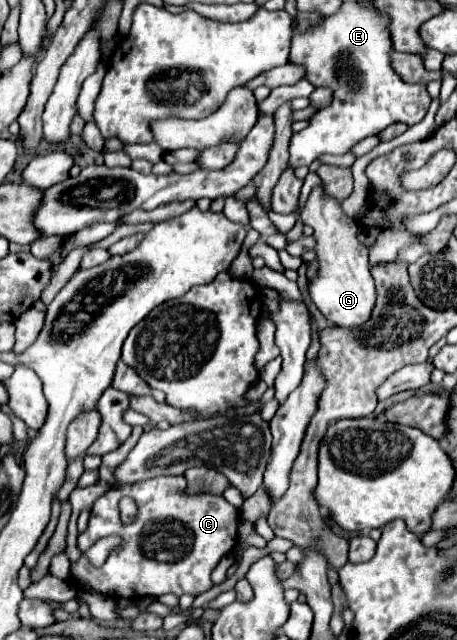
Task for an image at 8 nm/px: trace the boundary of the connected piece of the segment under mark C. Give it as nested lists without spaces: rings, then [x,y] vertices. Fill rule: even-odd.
[[[156,476],[136,484],[122,484],[100,496],[92,506],[86,532],[78,536],[78,550],[82,552],[82,556],[70,564],[72,582],[78,582],[84,588],[90,588],[110,598],[130,600],[142,596],[156,598],[168,592],[176,596],[198,596],[210,590],[214,586],[210,580],[212,570],[236,546],[240,512],[222,496],[186,496],[182,492],[186,487],[187,482],[183,476]],[[122,496],[134,498],[140,508],[140,516],[134,524],[120,522],[118,502]],[[110,534],[122,536],[124,544],[112,554],[112,558],[108,558],[100,568],[96,568],[90,564],[84,552],[96,540]]]

